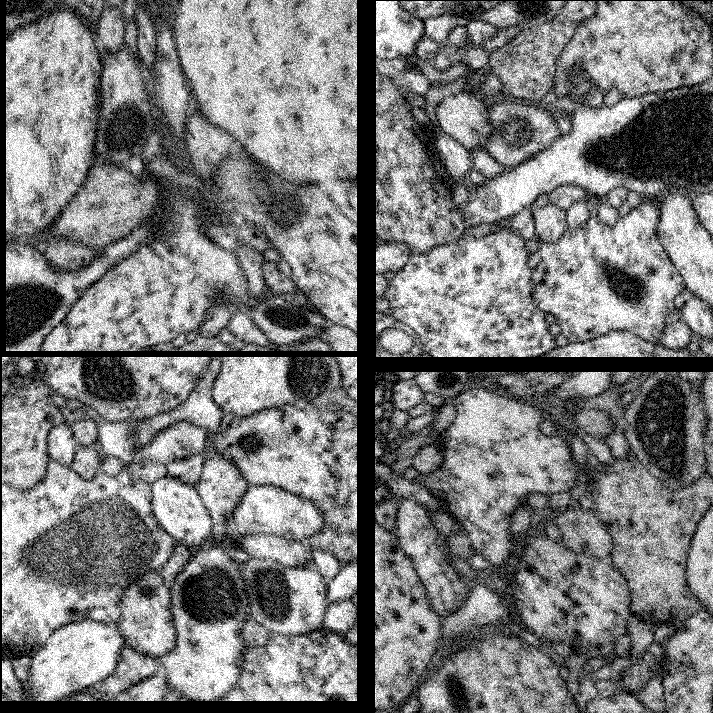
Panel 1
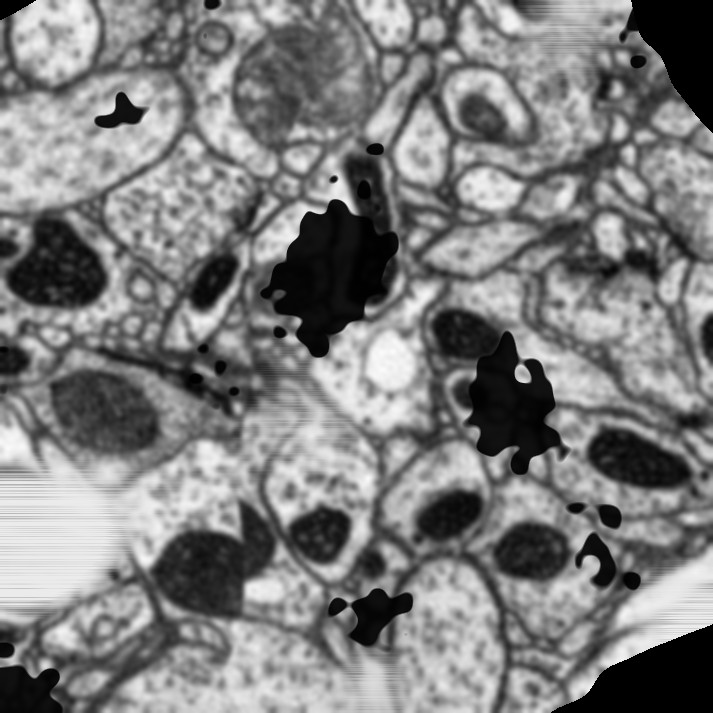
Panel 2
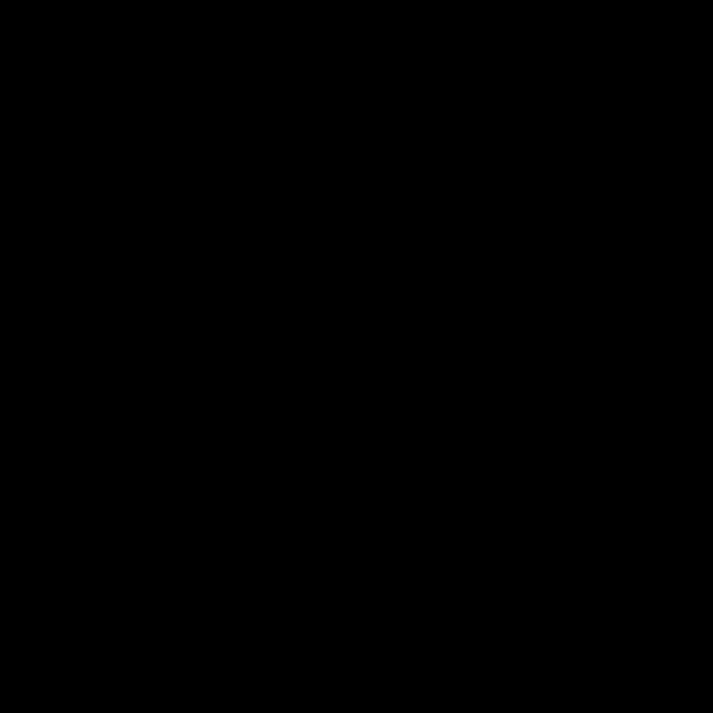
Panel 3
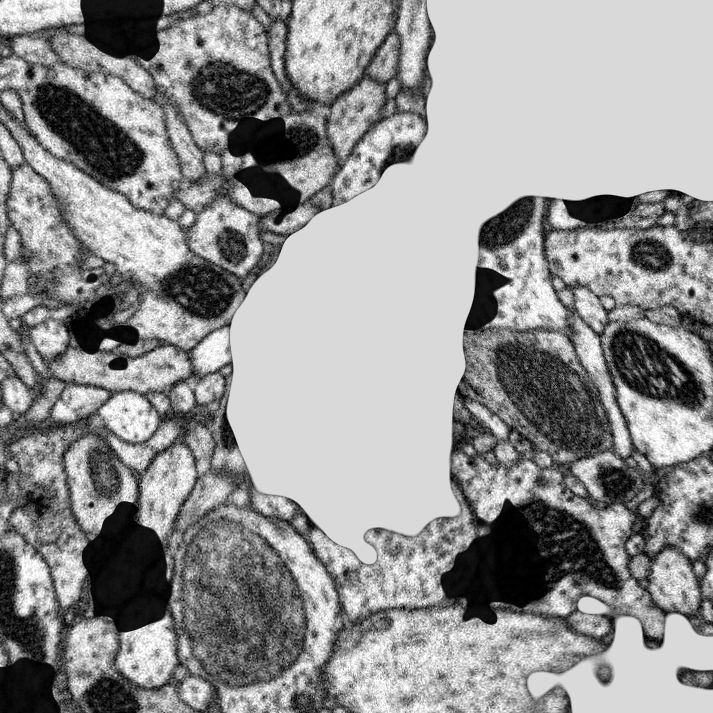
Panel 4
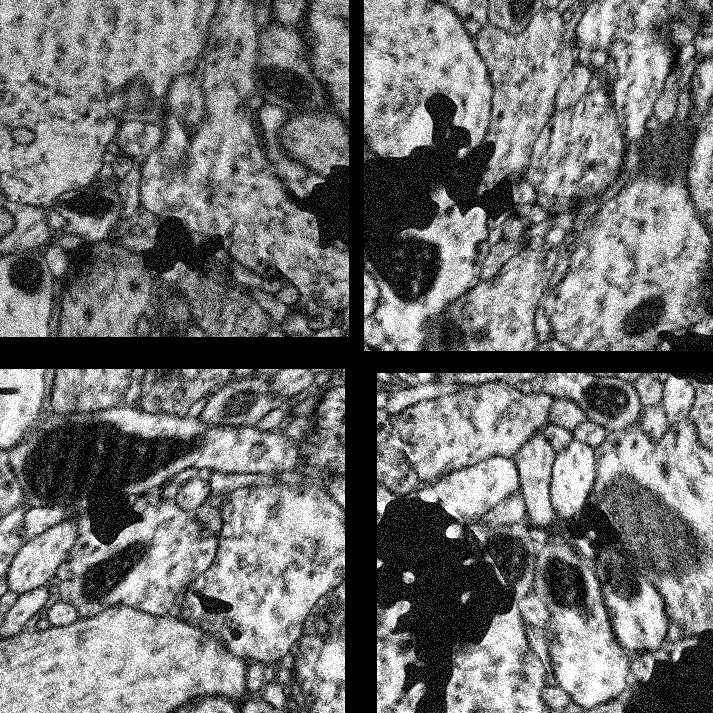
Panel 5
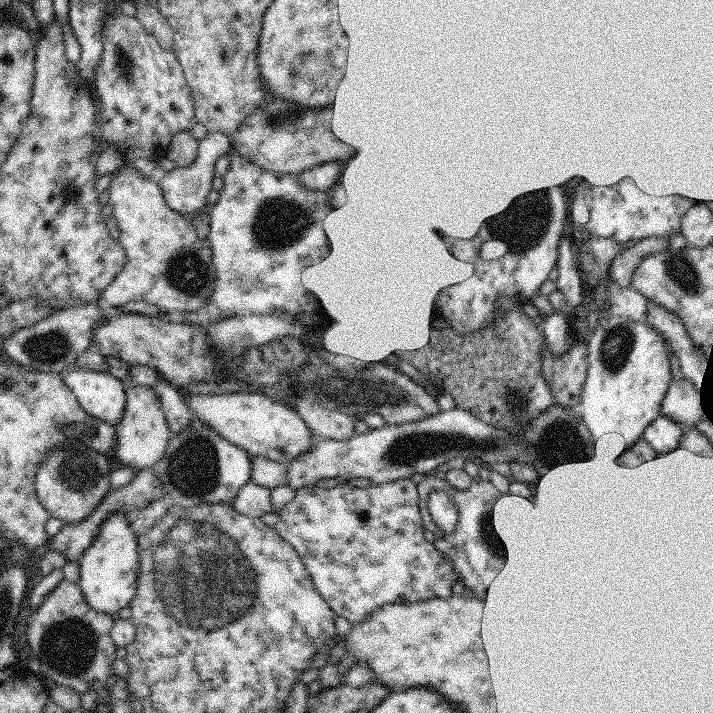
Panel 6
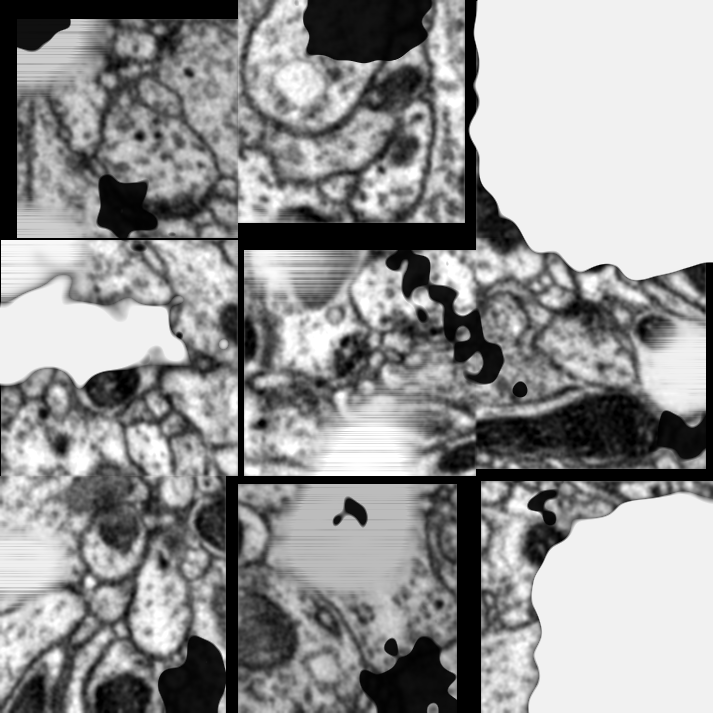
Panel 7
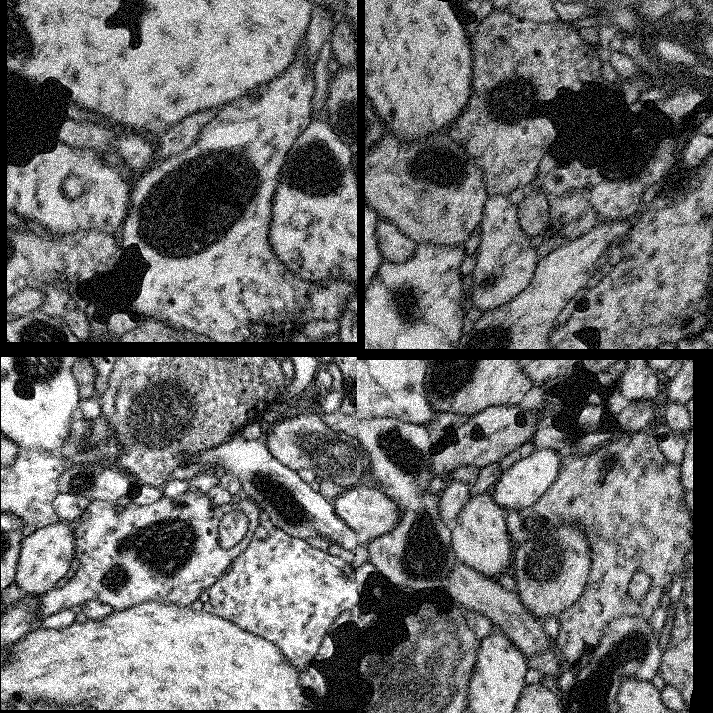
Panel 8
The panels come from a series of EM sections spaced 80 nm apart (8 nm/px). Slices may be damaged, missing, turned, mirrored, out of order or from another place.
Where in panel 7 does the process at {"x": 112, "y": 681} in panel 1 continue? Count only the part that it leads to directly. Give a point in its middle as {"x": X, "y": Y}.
{"x": 111, "y": 601}

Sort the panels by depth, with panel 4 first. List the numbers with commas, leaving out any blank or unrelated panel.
4, 2, 8, 6, 7, 5, 1

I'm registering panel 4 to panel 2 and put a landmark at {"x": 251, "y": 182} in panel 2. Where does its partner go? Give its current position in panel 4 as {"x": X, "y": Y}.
{"x": 321, "y": 541}

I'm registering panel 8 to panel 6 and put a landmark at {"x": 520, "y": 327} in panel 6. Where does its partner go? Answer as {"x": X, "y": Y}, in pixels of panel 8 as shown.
{"x": 163, "y": 326}

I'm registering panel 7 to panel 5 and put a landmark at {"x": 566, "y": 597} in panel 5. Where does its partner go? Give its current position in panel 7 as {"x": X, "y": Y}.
{"x": 173, "y": 554}

